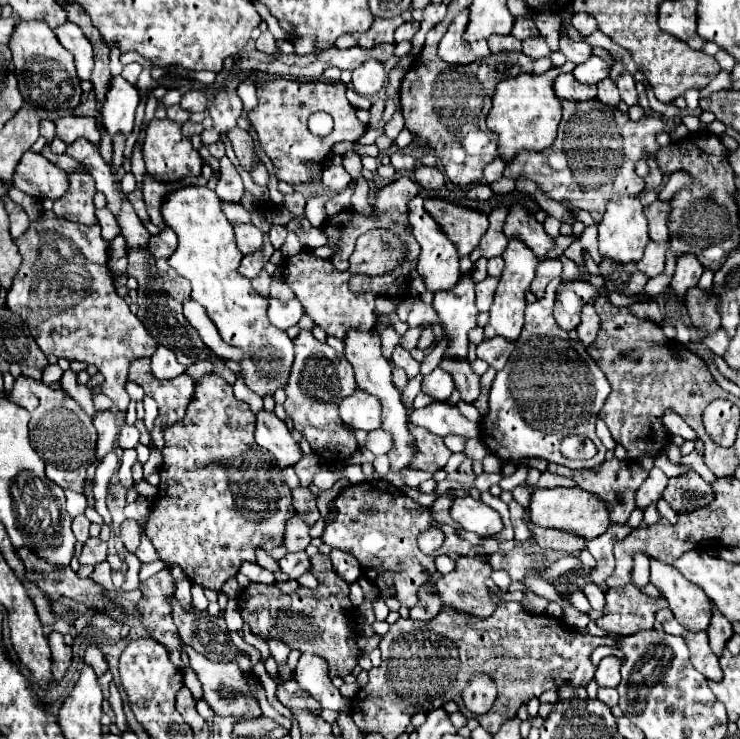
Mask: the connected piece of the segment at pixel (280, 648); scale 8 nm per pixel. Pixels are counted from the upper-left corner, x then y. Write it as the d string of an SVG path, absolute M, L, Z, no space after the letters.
M269 639L267 645L269 645L269 651L271 651L271 655L275 657L277 663L281 663L281 661L285 663L285 661L287 661L287 655L289 655L289 651L291 651L287 643L283 643L281 639Z

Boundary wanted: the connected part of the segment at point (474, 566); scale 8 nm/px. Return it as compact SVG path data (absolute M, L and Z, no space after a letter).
M459 557L455 571L437 581L437 591L443 605L475 617L493 615L495 603L487 585L491 573L493 569L485 557Z

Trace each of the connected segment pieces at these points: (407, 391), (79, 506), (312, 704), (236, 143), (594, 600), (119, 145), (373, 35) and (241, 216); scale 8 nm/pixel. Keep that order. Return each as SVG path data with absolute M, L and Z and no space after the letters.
M419 373L409 381L407 387L402 391L401 399L405 403L405 407L407 407L407 414L411 414L414 411L413 401L421 391L422 380L423 375Z
M65 491L65 497L67 497L67 511L71 517L77 517L85 511L87 507L87 499L81 495L81 493L75 493L75 491Z
M293 679L277 687L277 699L287 709L319 709L319 703L309 697Z
M233 127L233 129L227 133L227 137L229 137L229 141L231 141L233 149L235 149L235 155L237 155L239 163L241 163L241 167L243 167L245 171L249 171L249 169L251 169L251 163L259 159L257 153L253 151L253 147L255 147L253 137L251 137L245 129L241 129L241 127Z
M587 583L585 589L583 589L583 593L587 595L587 599L589 599L589 603L591 603L593 609L597 609L597 611L603 609L603 605L605 605L605 593L603 593L601 587L597 587L593 583Z
M123 135L113 137L113 167L119 169L123 163L123 151L125 151L125 139Z
M403 17L395 19L375 19L365 33L351 33L359 47L375 47L381 43L393 43L393 31L403 23Z
M222 201L222 209L227 219L233 222L250 223L251 212L246 210L239 204L232 204L226 201Z

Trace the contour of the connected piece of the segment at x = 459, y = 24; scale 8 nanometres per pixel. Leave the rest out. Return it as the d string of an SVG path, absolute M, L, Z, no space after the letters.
M463 9L453 23L449 25L449 31L443 35L439 43L439 57L447 63L473 63L487 57L491 51L487 47L487 41L475 41L475 43L463 43L463 31L467 29L469 9Z

